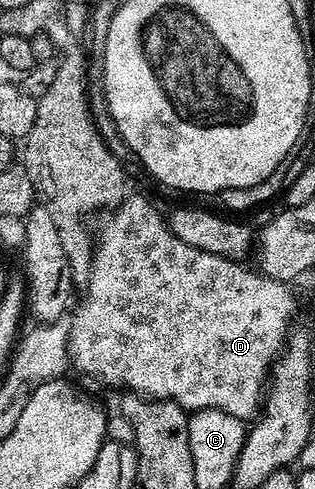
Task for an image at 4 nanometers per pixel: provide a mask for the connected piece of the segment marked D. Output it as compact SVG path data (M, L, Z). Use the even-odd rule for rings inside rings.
M129 194L124 202L115 208L113 219L105 221L98 227L98 234L94 239L92 253L92 268L88 282L83 284L84 296L79 296L75 304L76 316L68 323L68 362L73 368L77 367L84 375L105 383L108 387L124 387L125 392L133 395L143 395L146 399L169 399L191 413L201 411L207 407L217 407L245 421L252 421L259 416L262 410L262 396L266 391L266 380L284 349L284 344L293 326L292 314L296 311L296 299L287 282L282 279L271 279L261 275L259 270L243 267L240 261L223 259L217 255L206 253L202 249L194 249L186 245L173 233L168 226L165 216L144 195Z

